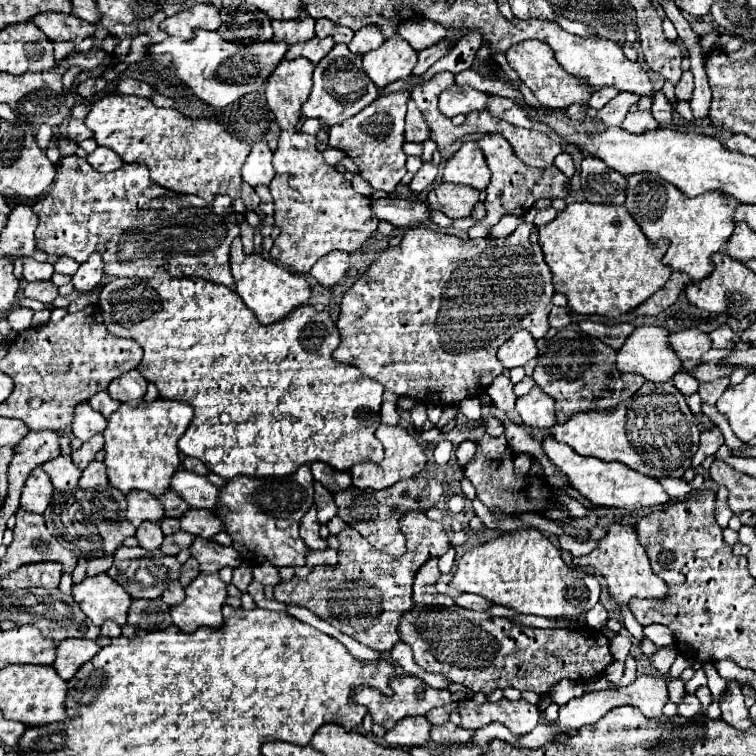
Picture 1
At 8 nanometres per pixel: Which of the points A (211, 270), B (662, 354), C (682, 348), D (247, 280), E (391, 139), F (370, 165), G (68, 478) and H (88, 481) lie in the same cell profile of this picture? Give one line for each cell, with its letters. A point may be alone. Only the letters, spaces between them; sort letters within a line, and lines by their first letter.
A
B
C
D
E F
G
H

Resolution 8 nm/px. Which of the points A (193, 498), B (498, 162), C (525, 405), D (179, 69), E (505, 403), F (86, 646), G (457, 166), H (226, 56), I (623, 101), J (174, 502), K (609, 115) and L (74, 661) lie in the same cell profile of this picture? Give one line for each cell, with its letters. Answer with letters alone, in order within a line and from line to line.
A
B
C
D H
E
F L
G
I K
J

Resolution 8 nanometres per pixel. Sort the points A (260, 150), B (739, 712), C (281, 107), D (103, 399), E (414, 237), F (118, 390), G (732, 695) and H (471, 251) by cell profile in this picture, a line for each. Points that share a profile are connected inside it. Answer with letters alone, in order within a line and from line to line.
A
B G
C
D
E H
F

